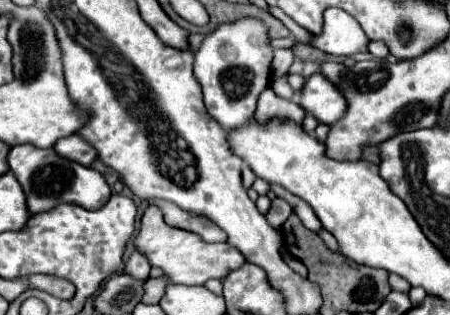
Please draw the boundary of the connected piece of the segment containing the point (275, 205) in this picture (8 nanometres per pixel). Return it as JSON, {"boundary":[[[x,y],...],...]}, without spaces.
{"boundary":[[[275,197],[273,201],[271,201],[271,209],[267,211],[267,221],[275,227],[275,229],[279,229],[285,221],[287,221],[287,217],[291,215],[291,207],[289,207],[289,203],[287,201],[283,201],[283,199],[279,199],[279,197]]]}

